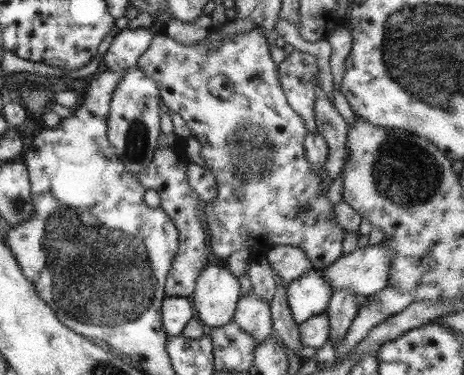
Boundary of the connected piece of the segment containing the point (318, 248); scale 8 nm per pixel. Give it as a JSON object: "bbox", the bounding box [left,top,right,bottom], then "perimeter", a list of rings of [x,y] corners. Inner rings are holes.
{"bbox":[135,25,343,271],"perimeter":[[[253,25],[252,29],[249,29],[248,33],[238,33],[233,35],[233,37],[225,37],[218,45],[216,49],[209,49],[207,47],[207,41],[209,40],[209,34],[204,40],[198,42],[196,46],[183,46],[178,42],[174,42],[172,38],[166,36],[166,33],[162,29],[155,28],[152,39],[148,44],[144,53],[140,54],[135,67],[144,72],[152,81],[156,82],[159,99],[161,107],[167,113],[176,113],[184,119],[186,127],[189,129],[189,135],[194,137],[196,141],[200,144],[200,153],[202,161],[204,162],[204,168],[210,170],[210,173],[214,176],[214,181],[216,183],[216,197],[212,199],[208,204],[203,204],[201,211],[202,221],[205,225],[205,231],[208,235],[208,245],[210,245],[210,253],[214,256],[214,259],[220,264],[225,264],[226,259],[230,254],[238,252],[238,250],[246,249],[250,252],[250,255],[260,255],[265,256],[265,254],[272,248],[277,246],[293,246],[302,250],[310,265],[315,270],[321,271],[322,269],[332,265],[338,257],[342,255],[342,244],[343,236],[341,228],[338,223],[336,223],[336,216],[333,212],[332,204],[330,204],[326,197],[326,191],[322,191],[320,188],[321,179],[318,173],[313,173],[311,167],[309,166],[307,157],[304,153],[304,148],[302,147],[302,141],[304,141],[306,130],[299,115],[294,113],[293,109],[287,104],[285,95],[280,89],[280,84],[277,80],[277,65],[270,59],[270,54],[268,52],[268,38],[263,35],[263,29],[259,25]],[[218,75],[220,75],[220,87],[218,89],[224,89],[224,91],[230,91],[230,95],[226,99],[220,99],[220,95],[212,95],[210,89],[208,89],[208,81],[216,77],[218,81]]]}

